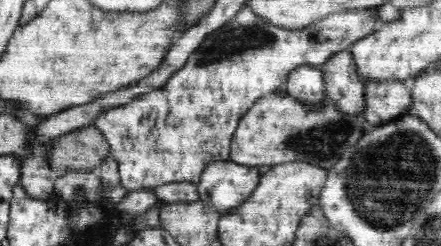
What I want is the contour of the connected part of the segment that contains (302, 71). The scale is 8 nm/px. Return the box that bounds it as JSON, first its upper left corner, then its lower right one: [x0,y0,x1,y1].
[286,65,326,101]

